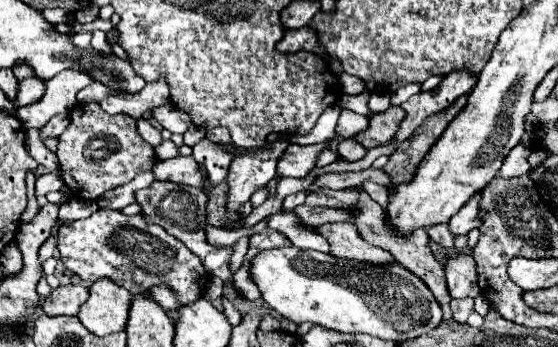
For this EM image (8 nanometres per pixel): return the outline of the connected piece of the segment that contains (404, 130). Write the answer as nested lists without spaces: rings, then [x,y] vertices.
[[[456,70],[450,72],[444,82],[440,82],[434,90],[428,92],[420,92],[412,98],[408,98],[402,108],[406,110],[406,118],[400,124],[396,136],[392,138],[392,144],[402,144],[406,138],[410,138],[410,134],[414,134],[414,130],[432,114],[442,112],[444,108],[448,108],[456,98],[460,98],[462,94],[470,92],[476,86],[476,74],[466,74],[466,70]]]

